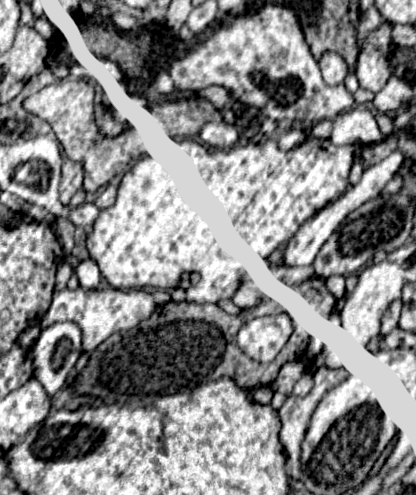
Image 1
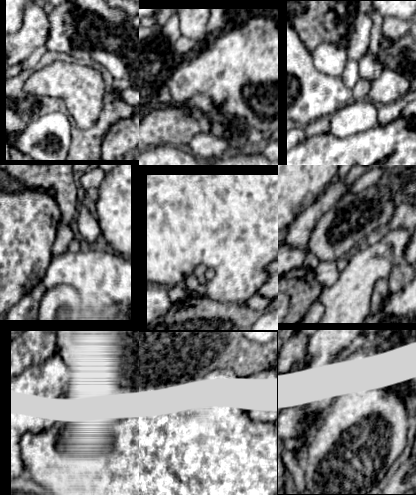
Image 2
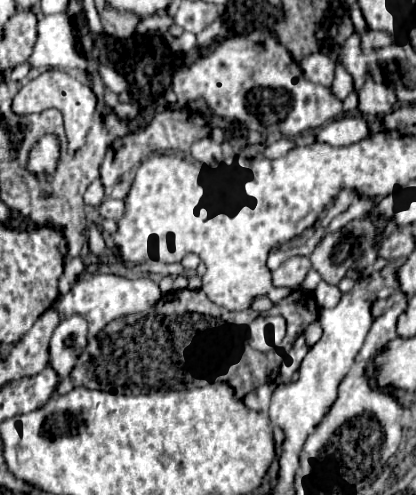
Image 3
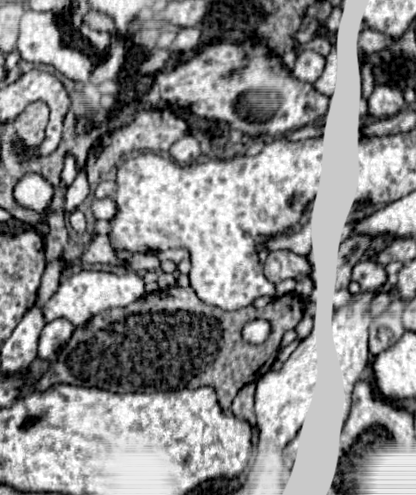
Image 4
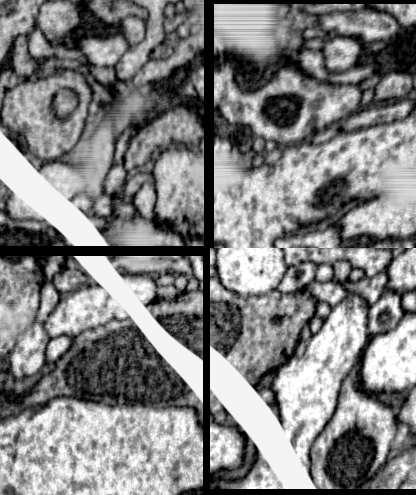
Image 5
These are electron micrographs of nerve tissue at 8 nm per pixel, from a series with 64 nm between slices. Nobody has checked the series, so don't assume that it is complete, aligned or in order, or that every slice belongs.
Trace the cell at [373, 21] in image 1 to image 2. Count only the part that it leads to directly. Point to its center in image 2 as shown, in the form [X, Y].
[358, 44]

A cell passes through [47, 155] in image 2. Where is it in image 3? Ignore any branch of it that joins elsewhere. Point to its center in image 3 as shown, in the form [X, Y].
[44, 158]

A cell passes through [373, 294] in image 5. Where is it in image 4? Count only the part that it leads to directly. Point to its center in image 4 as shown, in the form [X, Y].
[380, 304]

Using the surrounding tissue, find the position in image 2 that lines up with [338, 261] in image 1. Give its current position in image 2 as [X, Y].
[329, 246]

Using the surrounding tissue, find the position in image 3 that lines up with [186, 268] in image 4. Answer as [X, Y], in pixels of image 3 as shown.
[200, 271]

